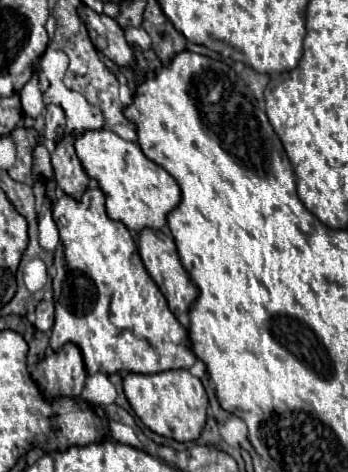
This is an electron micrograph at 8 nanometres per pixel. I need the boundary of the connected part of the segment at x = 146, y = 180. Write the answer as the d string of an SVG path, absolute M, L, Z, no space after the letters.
M85 130L75 140L75 152L89 174L105 194L107 216L123 222L129 230L153 228L159 230L167 224L167 214L179 204L181 192L169 172L155 162L147 160L135 142L123 140L111 130Z

